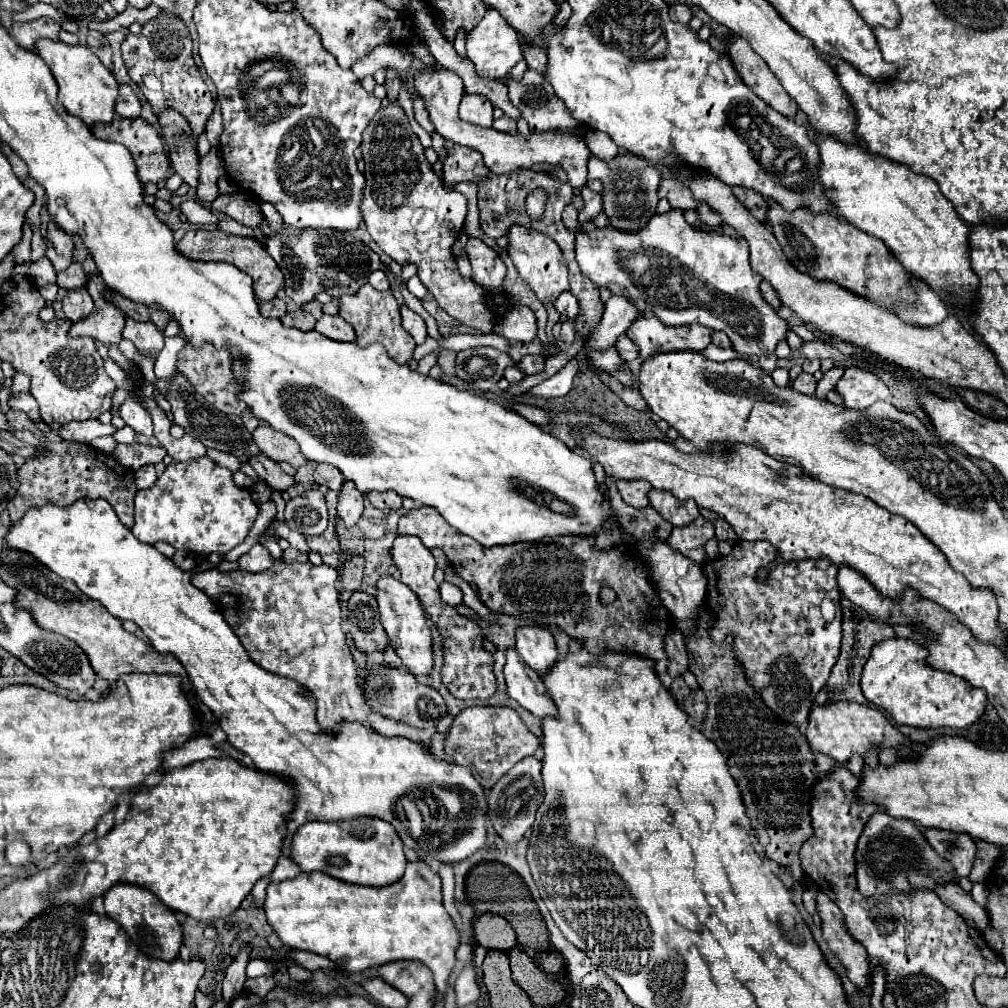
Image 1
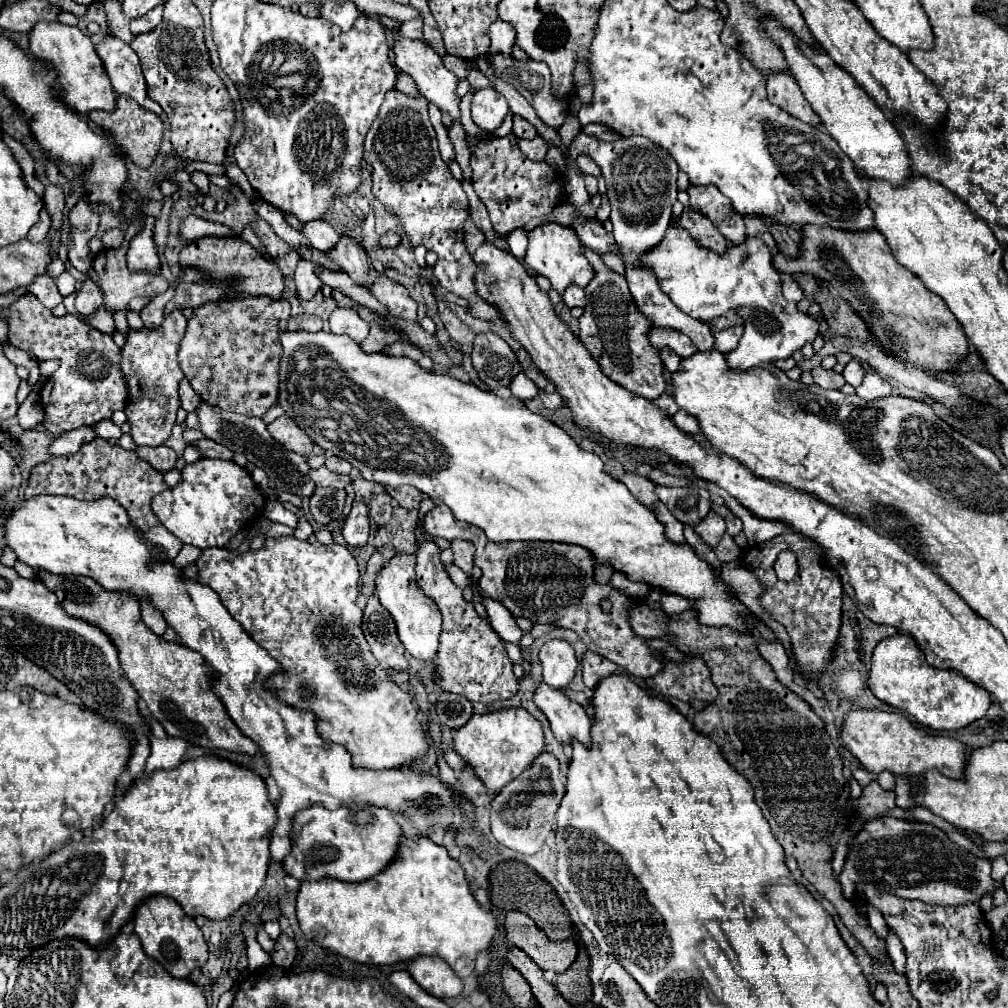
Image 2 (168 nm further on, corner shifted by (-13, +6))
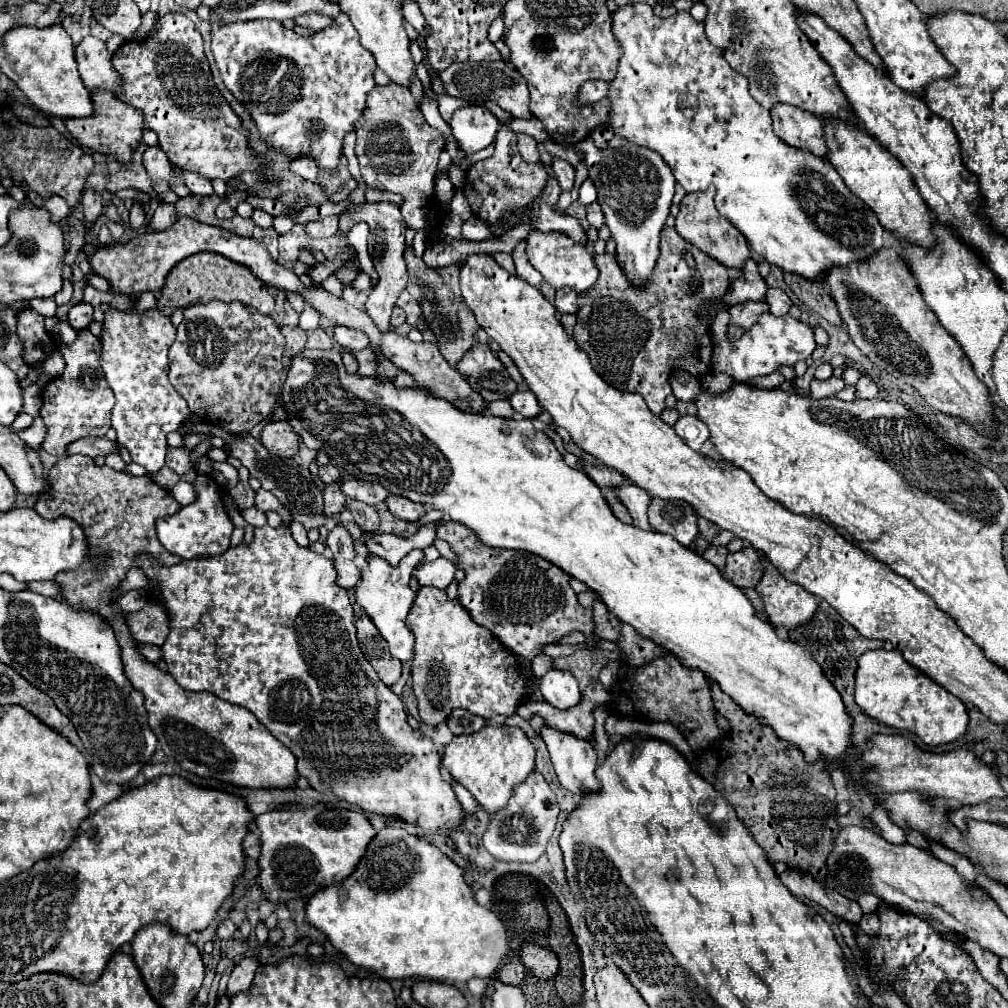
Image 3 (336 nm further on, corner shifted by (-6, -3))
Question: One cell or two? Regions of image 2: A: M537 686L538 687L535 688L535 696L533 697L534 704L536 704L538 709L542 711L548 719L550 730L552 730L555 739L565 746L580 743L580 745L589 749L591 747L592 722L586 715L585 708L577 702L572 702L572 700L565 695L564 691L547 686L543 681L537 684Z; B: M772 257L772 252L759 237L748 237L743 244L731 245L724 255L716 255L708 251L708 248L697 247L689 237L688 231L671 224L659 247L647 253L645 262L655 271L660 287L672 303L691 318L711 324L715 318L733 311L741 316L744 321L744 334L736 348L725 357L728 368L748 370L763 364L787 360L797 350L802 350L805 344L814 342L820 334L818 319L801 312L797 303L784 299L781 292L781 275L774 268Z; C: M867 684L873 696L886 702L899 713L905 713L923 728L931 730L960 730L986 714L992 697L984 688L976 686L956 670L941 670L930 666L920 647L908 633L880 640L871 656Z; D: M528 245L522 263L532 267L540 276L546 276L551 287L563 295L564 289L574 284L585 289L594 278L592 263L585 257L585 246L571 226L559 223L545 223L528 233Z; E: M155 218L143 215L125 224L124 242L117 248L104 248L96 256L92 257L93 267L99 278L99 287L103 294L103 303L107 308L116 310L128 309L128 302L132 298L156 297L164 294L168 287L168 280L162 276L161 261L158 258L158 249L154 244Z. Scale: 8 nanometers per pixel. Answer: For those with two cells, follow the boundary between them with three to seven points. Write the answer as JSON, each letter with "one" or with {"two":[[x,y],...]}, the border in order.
{"A":"one","B":"one","C":"one","D":"one","E":{"two":[[140,217],[142,227],[128,244],[126,264],[134,271],[159,273]]}}

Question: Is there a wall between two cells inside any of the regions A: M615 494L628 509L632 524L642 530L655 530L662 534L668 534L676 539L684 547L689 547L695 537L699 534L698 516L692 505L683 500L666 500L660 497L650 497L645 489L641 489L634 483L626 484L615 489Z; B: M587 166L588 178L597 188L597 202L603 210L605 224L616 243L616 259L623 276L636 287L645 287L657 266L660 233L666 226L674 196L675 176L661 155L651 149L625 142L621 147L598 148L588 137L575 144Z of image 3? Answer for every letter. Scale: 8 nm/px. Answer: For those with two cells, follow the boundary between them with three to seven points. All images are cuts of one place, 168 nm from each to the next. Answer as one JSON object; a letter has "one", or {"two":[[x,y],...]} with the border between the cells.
{"A":{"two":[[651,498],[647,507],[647,519],[653,529]]},"B":"one"}

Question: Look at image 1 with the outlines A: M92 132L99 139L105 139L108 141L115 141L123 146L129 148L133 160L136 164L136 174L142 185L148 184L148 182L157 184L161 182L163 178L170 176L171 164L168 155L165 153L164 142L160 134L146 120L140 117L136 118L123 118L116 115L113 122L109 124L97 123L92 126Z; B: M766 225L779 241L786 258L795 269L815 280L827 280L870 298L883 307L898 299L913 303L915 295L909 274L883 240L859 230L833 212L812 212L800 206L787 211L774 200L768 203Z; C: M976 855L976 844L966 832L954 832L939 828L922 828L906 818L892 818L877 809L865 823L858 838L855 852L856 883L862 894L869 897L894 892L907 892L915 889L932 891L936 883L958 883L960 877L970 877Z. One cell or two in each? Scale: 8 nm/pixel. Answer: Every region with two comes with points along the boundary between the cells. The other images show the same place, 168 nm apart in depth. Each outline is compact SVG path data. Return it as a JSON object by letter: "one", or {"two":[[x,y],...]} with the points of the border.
{"A":"one","B":"one","C":{"two":[[920,827],[919,829],[927,843],[951,866],[954,873],[959,877]]}}

